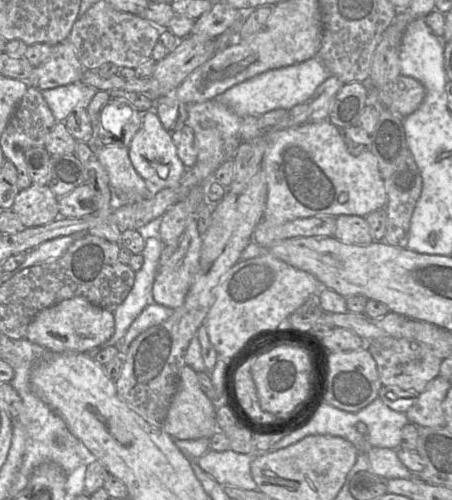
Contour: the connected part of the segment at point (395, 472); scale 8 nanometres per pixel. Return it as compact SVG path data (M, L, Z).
M368 444L366 447L364 447L364 452L359 452L359 453L365 453L368 456L368 461L369 461L369 466L370 470L380 476L383 479L395 479L395 478L403 478L407 479L410 477L416 477L413 475L413 471L409 470L403 463L399 460L398 455L397 455L397 450L393 448L382 448L382 447L372 447Z

